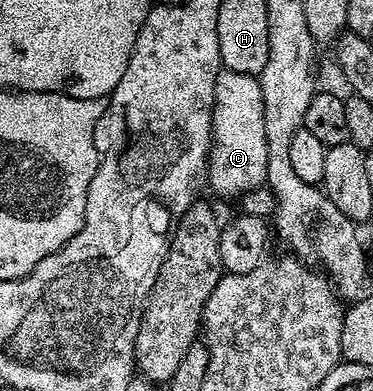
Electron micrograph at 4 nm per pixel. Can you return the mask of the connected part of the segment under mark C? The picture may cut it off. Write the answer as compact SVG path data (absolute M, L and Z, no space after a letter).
M223 71L219 75L219 79L215 83L215 103L213 104L213 145L209 149L209 172L207 174L208 188L213 188L221 197L232 197L238 199L245 192L259 188L265 185L265 176L267 175L267 134L263 131L263 91L261 83L257 77L251 75L243 75L242 73L231 73Z

